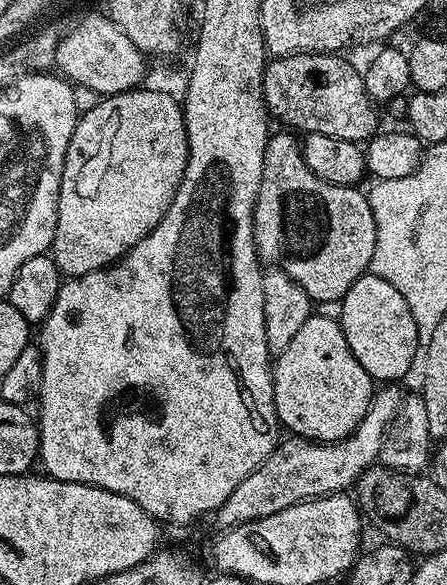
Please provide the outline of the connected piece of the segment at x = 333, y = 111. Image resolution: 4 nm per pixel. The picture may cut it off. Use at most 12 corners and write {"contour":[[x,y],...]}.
{"contour":[[330,52],[274,57],[268,113],[356,142],[381,128],[362,71]]}

